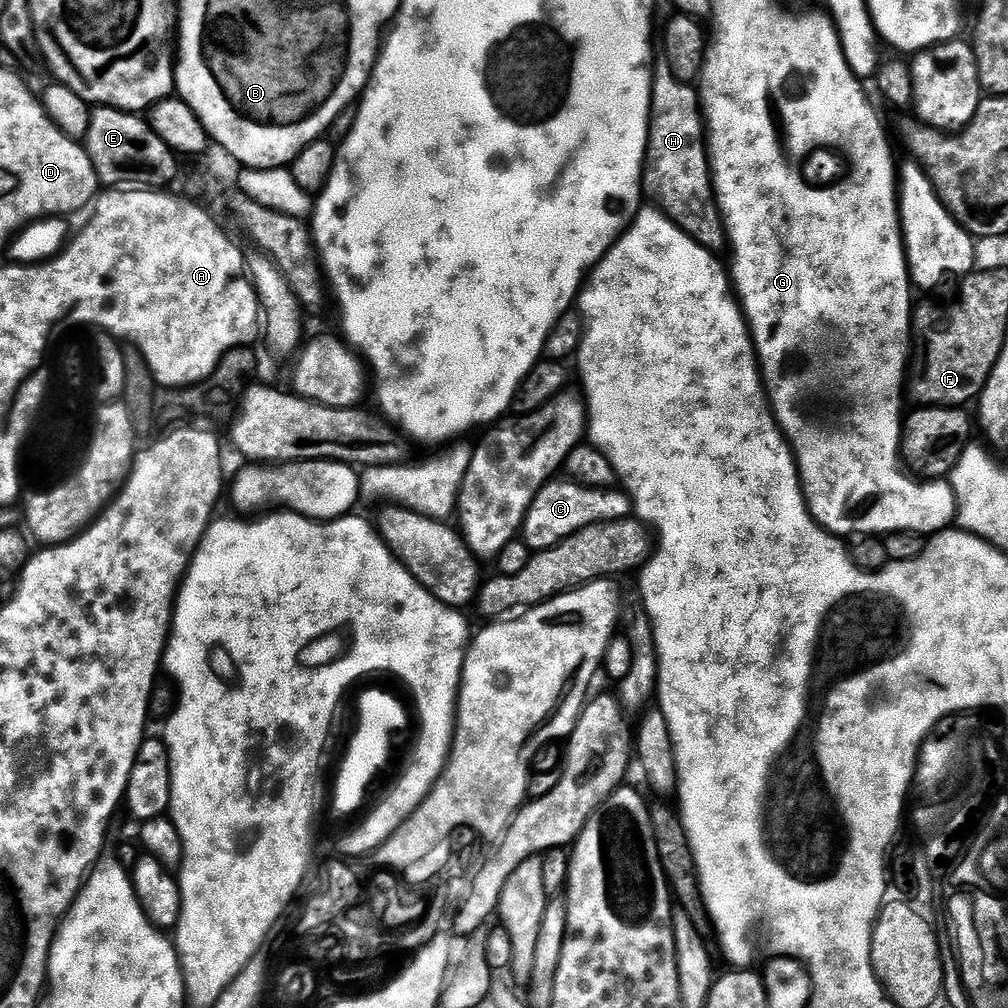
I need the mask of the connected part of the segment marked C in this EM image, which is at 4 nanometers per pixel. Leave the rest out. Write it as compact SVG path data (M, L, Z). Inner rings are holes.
M556 478L545 484L528 508L522 529L522 539L533 553L552 548L558 542L570 538L575 532L591 524L626 520L633 515L632 497L623 490L590 488L579 482L560 479Z

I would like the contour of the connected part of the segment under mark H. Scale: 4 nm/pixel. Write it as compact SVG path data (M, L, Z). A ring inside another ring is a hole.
M666 62L655 65L652 78L652 115L648 122L648 149L644 155L642 192L645 197L652 196L651 203L670 217L687 236L694 238L694 242L701 244L706 251L713 254L720 254L723 248L725 251L726 229L712 187L712 170L708 159L700 94L692 84L683 84L681 80L674 78Z

